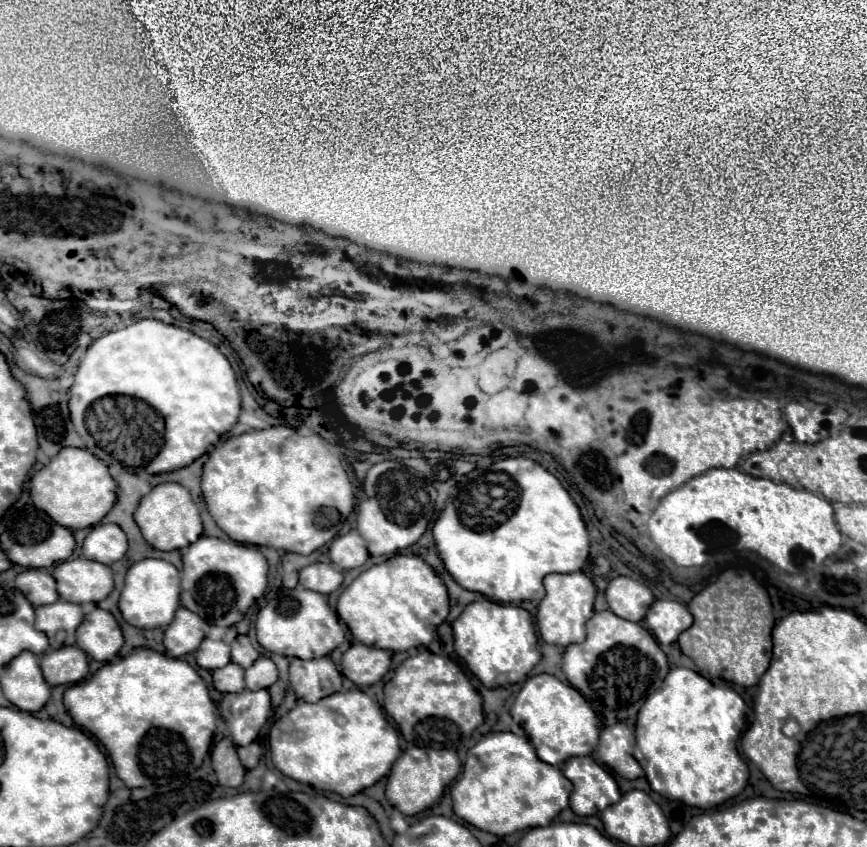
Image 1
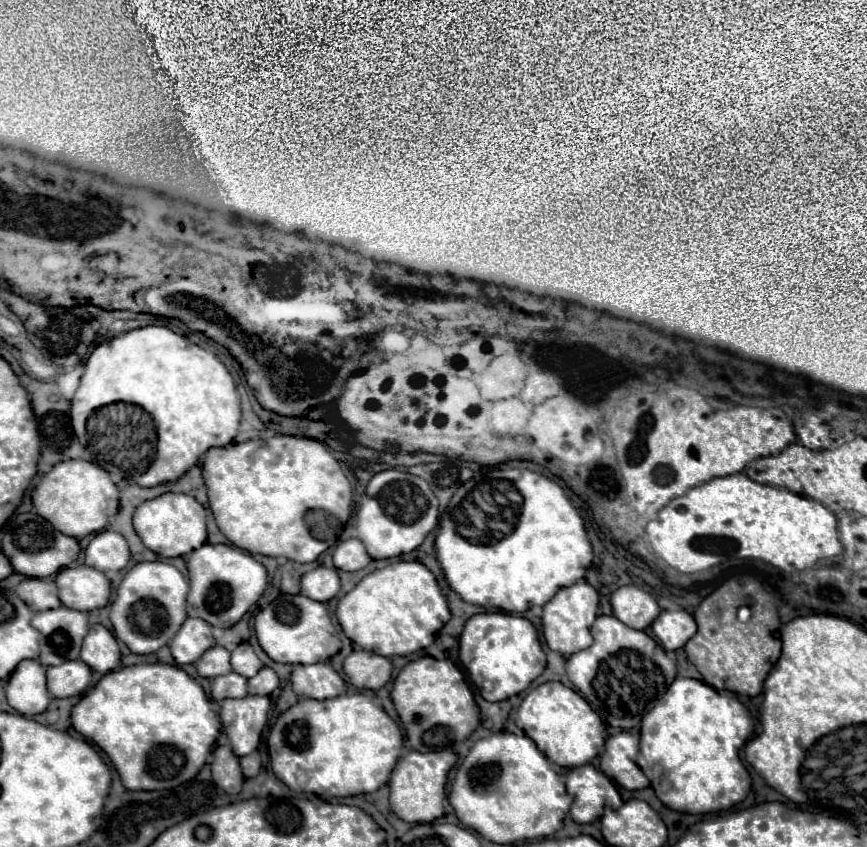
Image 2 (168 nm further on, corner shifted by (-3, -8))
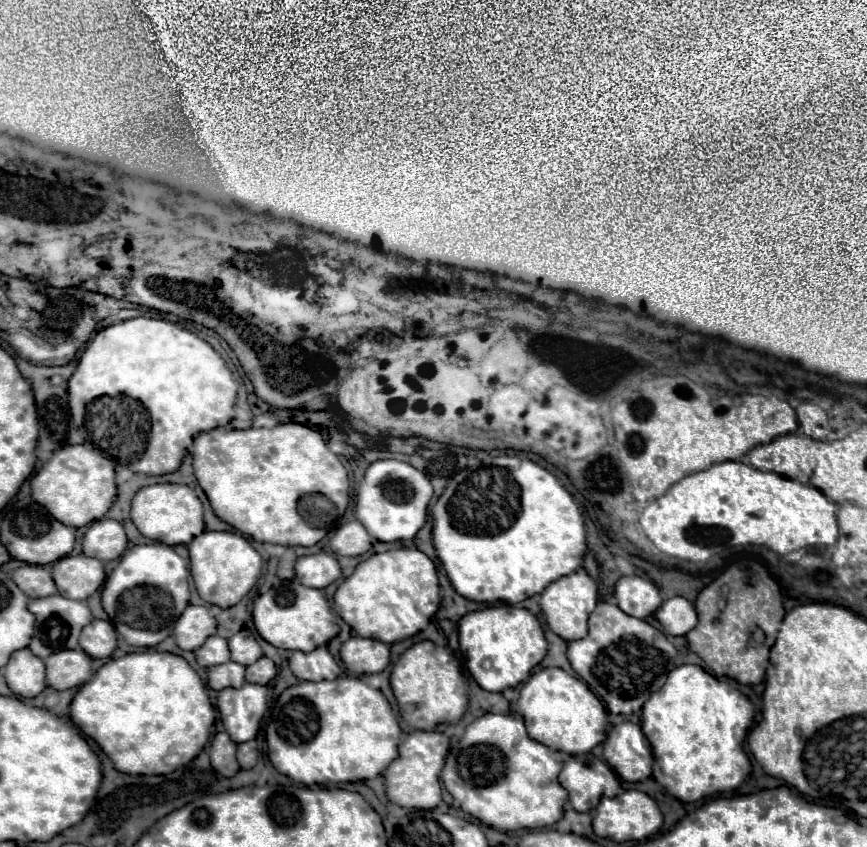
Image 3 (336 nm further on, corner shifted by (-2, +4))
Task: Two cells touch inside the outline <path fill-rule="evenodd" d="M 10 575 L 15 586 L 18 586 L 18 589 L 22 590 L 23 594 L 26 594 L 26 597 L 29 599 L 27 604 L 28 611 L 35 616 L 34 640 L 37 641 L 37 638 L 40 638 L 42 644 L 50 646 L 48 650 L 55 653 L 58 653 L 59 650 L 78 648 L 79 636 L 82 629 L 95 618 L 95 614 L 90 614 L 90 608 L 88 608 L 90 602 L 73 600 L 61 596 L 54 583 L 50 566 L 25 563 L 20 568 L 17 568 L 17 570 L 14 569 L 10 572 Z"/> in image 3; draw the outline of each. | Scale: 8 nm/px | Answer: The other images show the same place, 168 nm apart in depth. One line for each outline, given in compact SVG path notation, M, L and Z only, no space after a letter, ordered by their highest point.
M25 563L10 572L11 578L28 599L45 598L58 593L50 566Z
M60 593L50 595L45 598L29 599L27 608L35 616L34 640L42 640L42 644L50 646L50 652L58 653L59 650L72 650L79 647L79 636L82 629L92 622L95 614L90 614L88 605L90 602L85 600L73 600L64 598Z

